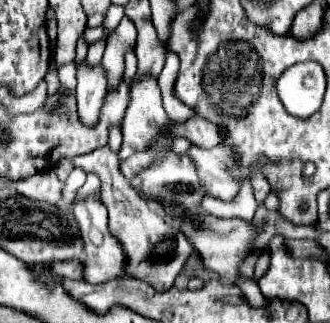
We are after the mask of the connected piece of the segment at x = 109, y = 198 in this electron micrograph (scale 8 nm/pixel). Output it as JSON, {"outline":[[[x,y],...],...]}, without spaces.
{"outline":[[[109,145],[95,149],[81,159],[71,159],[75,167],[81,167],[83,171],[95,171],[103,179],[103,193],[101,193],[101,203],[109,211],[109,229],[111,233],[123,243],[123,249],[127,251],[127,277],[133,279],[143,279],[151,283],[155,289],[165,291],[173,285],[175,277],[181,273],[183,265],[195,251],[191,241],[183,235],[181,227],[173,221],[165,221],[157,211],[155,201],[147,201],[137,193],[137,189],[127,183],[119,175],[119,159],[117,155],[109,149]]]}

